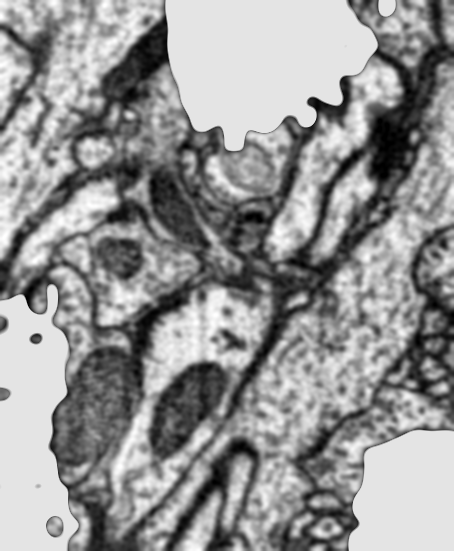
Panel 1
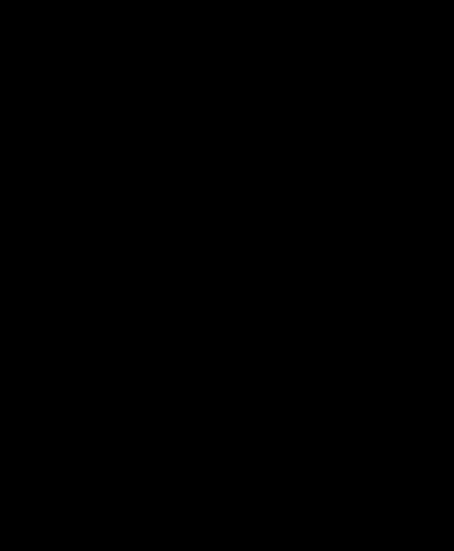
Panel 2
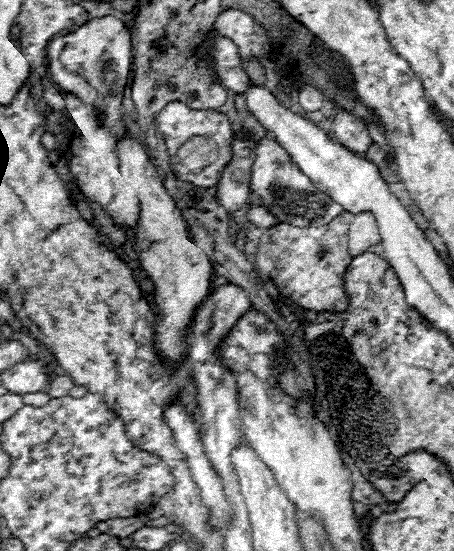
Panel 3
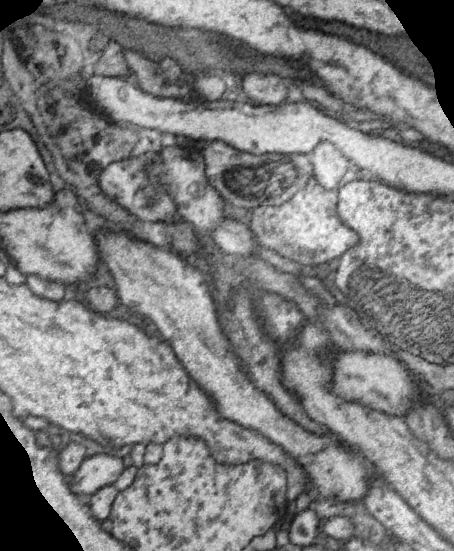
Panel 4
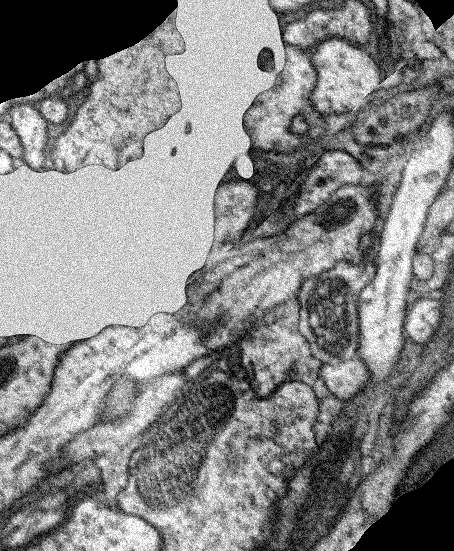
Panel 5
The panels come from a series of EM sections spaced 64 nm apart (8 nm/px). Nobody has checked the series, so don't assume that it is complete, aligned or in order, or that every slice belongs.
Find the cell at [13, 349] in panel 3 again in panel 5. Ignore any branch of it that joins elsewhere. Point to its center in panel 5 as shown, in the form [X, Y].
[55, 110]

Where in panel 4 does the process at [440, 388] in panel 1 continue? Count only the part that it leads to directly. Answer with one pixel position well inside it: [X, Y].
[127, 479]

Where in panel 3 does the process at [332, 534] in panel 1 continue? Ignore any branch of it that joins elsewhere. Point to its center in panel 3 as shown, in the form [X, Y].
[152, 540]

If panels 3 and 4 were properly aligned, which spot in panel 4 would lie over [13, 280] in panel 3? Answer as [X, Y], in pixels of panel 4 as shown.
[37, 396]

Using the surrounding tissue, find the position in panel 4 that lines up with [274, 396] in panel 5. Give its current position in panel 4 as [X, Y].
[353, 226]

